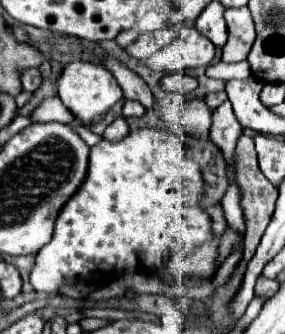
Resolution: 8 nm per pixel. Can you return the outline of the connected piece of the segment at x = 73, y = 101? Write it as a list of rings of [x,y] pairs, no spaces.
[[[83,60],[69,62],[63,68],[59,82],[57,82],[57,92],[59,92],[61,102],[67,106],[67,110],[75,116],[75,120],[85,126],[95,124],[123,98],[123,90],[119,88],[117,80],[111,76],[111,72],[107,68],[93,64],[93,62],[83,62]]]

